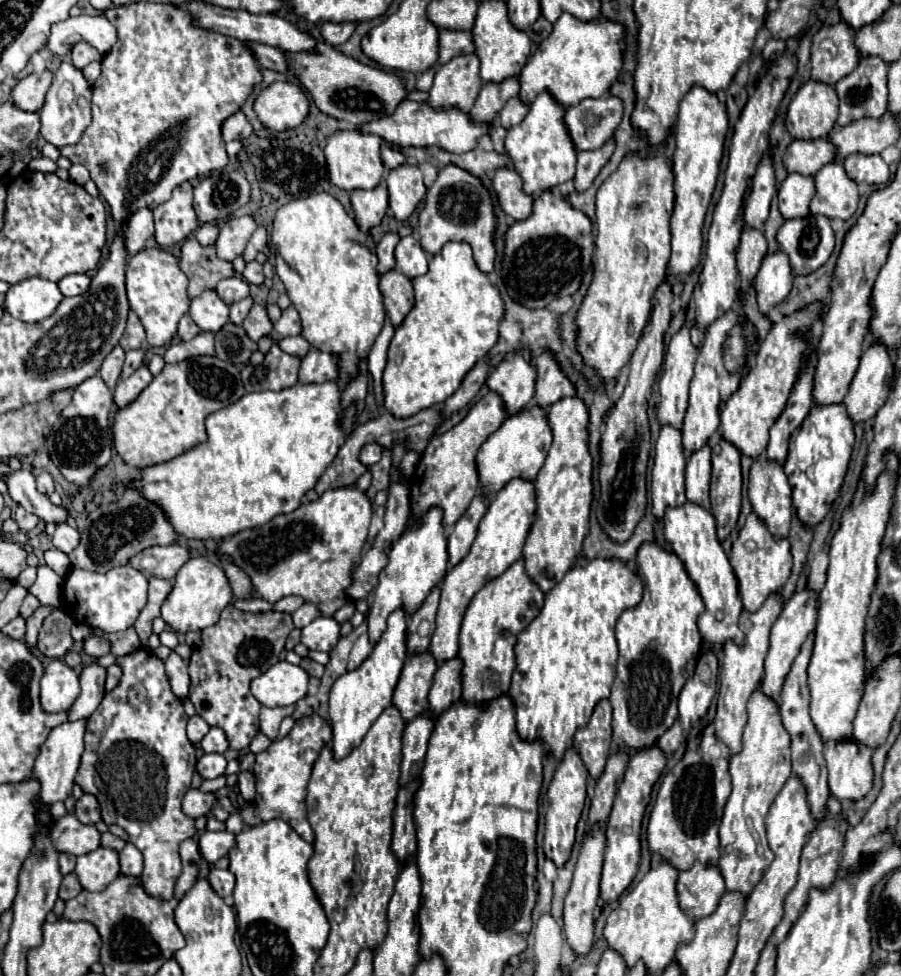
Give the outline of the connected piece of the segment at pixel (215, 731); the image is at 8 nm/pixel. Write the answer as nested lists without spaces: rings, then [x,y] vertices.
[[[212,727],[204,735],[204,739],[200,741],[200,745],[202,745],[204,753],[226,753],[228,747],[230,747],[228,739],[226,739],[226,735],[224,735],[224,731],[220,727]]]

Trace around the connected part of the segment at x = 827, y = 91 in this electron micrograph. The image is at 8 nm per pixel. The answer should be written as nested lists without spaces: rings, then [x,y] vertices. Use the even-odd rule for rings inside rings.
[[[808,81],[790,101],[784,125],[794,139],[820,139],[828,137],[836,123],[838,97],[832,85]]]

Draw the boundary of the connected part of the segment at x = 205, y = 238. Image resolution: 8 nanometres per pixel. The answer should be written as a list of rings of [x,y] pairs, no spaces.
[[[208,221],[208,225],[198,225],[196,229],[196,239],[202,243],[202,245],[212,245],[218,237],[218,227],[220,227],[222,221]]]

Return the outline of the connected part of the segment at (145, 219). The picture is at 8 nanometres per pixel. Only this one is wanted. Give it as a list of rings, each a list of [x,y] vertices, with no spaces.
[[[138,209],[126,217],[122,223],[124,247],[128,255],[136,255],[144,249],[146,239],[154,235],[154,219],[150,209]]]

